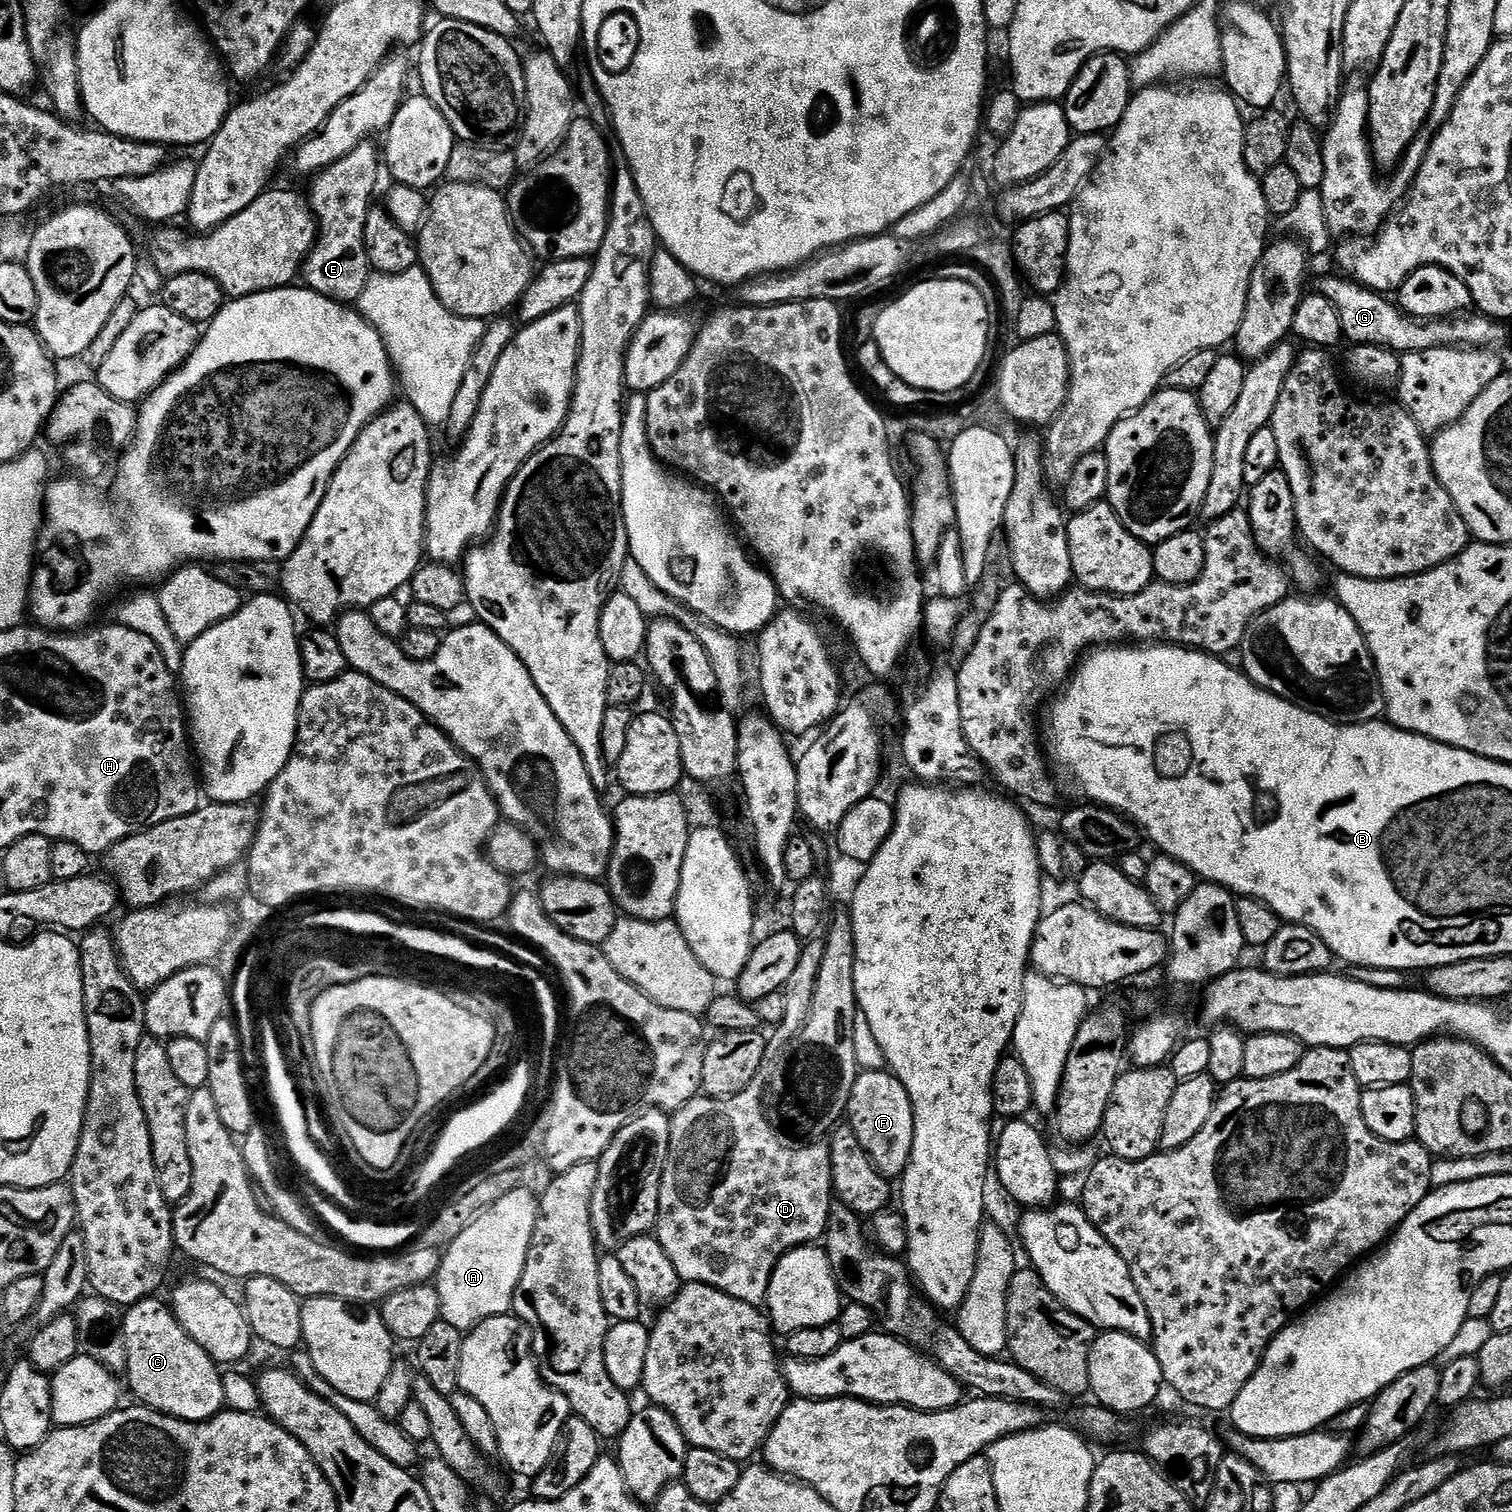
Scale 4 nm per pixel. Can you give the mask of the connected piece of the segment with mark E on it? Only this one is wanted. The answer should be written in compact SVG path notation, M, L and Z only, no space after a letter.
M365 142L350 150L344 158L338 158L330 166L311 177L312 189L306 192L308 205L316 216L316 244L302 269L302 280L313 292L331 300L351 305L359 301L370 275L366 258L364 231L366 214L373 207L372 191L382 172L382 160L375 143Z

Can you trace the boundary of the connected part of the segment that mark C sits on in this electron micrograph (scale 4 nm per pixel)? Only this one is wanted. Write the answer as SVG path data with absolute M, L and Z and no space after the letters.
M160 1298L140 1300L136 1304L127 1305L123 1317L128 1359L126 1377L128 1376L128 1384L132 1387L133 1394L140 1399L137 1401L143 1407L153 1408L156 1412L179 1420L209 1420L225 1411L222 1390L224 1377L221 1369L212 1361L210 1354L206 1354L206 1350L202 1350L202 1346L198 1346L198 1342L194 1342L194 1338L190 1338L186 1330L182 1330L178 1318L165 1301L163 1304Z

